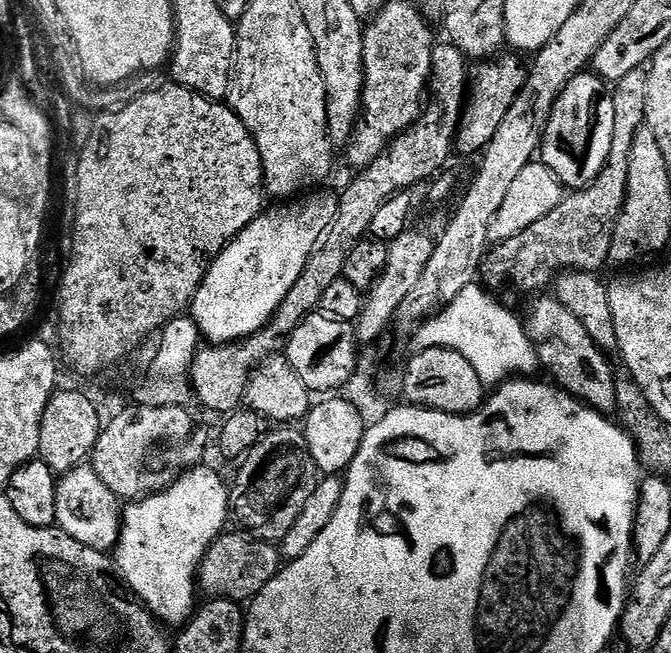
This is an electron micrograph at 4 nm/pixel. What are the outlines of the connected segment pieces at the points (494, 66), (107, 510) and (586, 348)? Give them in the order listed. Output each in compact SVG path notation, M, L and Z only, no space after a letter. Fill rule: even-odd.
M497 54L487 60L479 61L471 69L470 83L464 102L464 112L460 116L460 125L456 131L455 151L464 156L483 153L494 134L498 134L498 126L502 126L502 118L514 106L514 98L522 90L528 80L528 68L523 64L521 57L516 54L504 56Z
M81 466L63 473L56 481L58 494L58 514L56 524L70 538L74 538L82 546L90 546L94 550L108 554L115 549L120 537L120 521L122 519L122 501L119 496L98 478L98 474L90 466Z
M540 294L528 308L524 328L528 331L530 342L536 348L540 368L548 371L553 381L577 400L588 404L596 411L605 414L615 409L615 382L617 373L608 365L609 357L586 334L582 322L562 306L562 302L552 294ZM548 295L548 296L544 296Z

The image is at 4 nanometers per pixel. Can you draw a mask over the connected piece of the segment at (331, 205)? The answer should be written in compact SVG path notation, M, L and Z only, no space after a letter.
M312 190L299 198L280 202L277 208L269 207L255 216L241 232L216 255L216 259L208 266L204 281L196 292L190 305L190 319L198 326L201 337L213 345L235 344L244 340L271 322L273 314L282 306L286 294L298 282L298 274L306 270L306 262L310 254L320 245L332 220L338 214L340 196L332 192Z

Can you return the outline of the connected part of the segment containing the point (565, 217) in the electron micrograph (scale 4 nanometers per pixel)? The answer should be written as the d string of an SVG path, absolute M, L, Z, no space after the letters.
M643 71L631 72L626 74L626 78L622 78L614 88L612 92L612 97L614 98L614 138L612 139L612 145L610 146L610 158L608 159L607 166L602 170L602 174L598 174L598 178L588 187L573 191L571 194L565 195L564 201L558 205L554 210L550 210L550 214L546 214L546 218L538 218L538 222L534 222L530 226L530 230L522 230L522 234L514 234L514 238L509 240L499 241L489 251L483 265L482 265L482 276L483 279L488 279L489 285L492 284L504 284L507 280L513 280L520 288L540 288L536 290L544 290L544 288L553 283L556 277L560 275L561 272L573 271L573 272L594 272L599 273L601 271L600 267L603 264L607 265L609 263L608 255L610 254L610 242L612 241L612 235L614 234L614 226L618 222L620 217L620 211L624 205L624 199L626 198L626 190L628 189L628 171L630 170L630 150L634 146L634 138L636 137L636 131L639 128L645 127L646 121L644 115L646 114L646 90L648 89L648 78Z

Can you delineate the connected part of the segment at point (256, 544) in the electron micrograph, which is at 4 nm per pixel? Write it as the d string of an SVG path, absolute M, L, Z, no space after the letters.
M225 531L213 542L210 550L206 550L200 563L198 588L208 598L251 602L280 573L282 553L275 543L235 531Z

